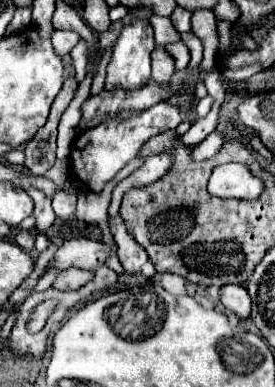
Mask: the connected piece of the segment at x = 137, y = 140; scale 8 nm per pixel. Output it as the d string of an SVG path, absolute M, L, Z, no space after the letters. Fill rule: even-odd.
M166 101L142 111L136 117L130 119L108 119L96 127L90 127L76 135L76 139L70 145L70 177L82 185L88 183L88 189L92 193L102 193L104 185L114 179L114 175L126 167L130 159L134 159L140 151L140 147L152 137L160 135L168 129L176 129L182 123L180 109L176 105L170 105Z

